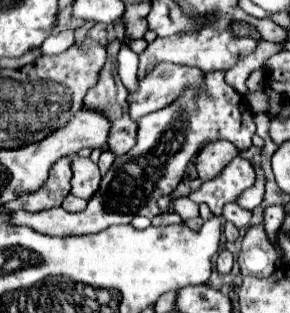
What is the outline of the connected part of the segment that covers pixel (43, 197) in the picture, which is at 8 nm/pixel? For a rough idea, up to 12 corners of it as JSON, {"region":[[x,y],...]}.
{"region":[[70,158],[52,166],[46,184],[18,196],[30,212],[60,206],[70,192]]}

